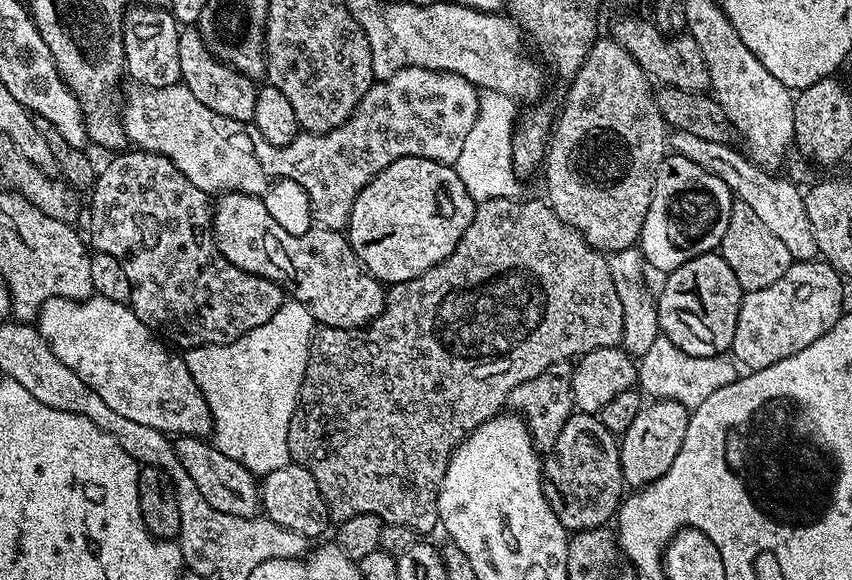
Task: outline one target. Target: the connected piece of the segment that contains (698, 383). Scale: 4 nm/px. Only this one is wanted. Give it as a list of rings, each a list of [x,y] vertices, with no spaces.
[[[659,334],[648,352],[639,357],[637,363],[637,385],[651,399],[669,399],[683,402],[689,408],[697,408],[714,394],[715,390],[738,378],[738,366],[728,354],[718,356],[696,356],[682,350]]]

